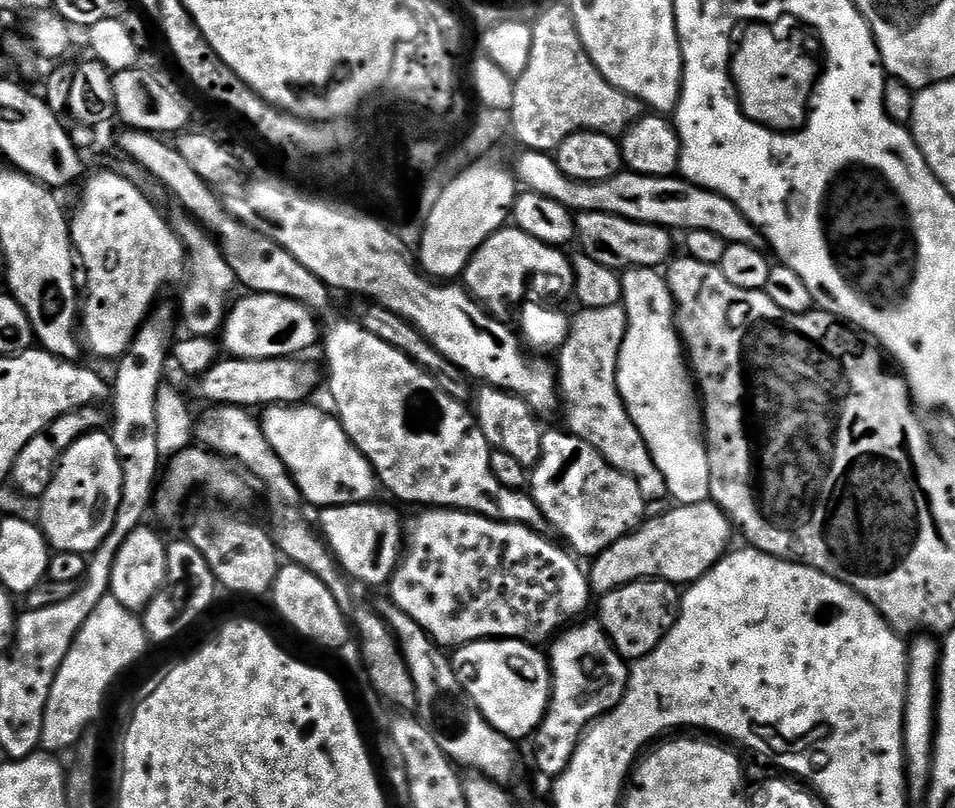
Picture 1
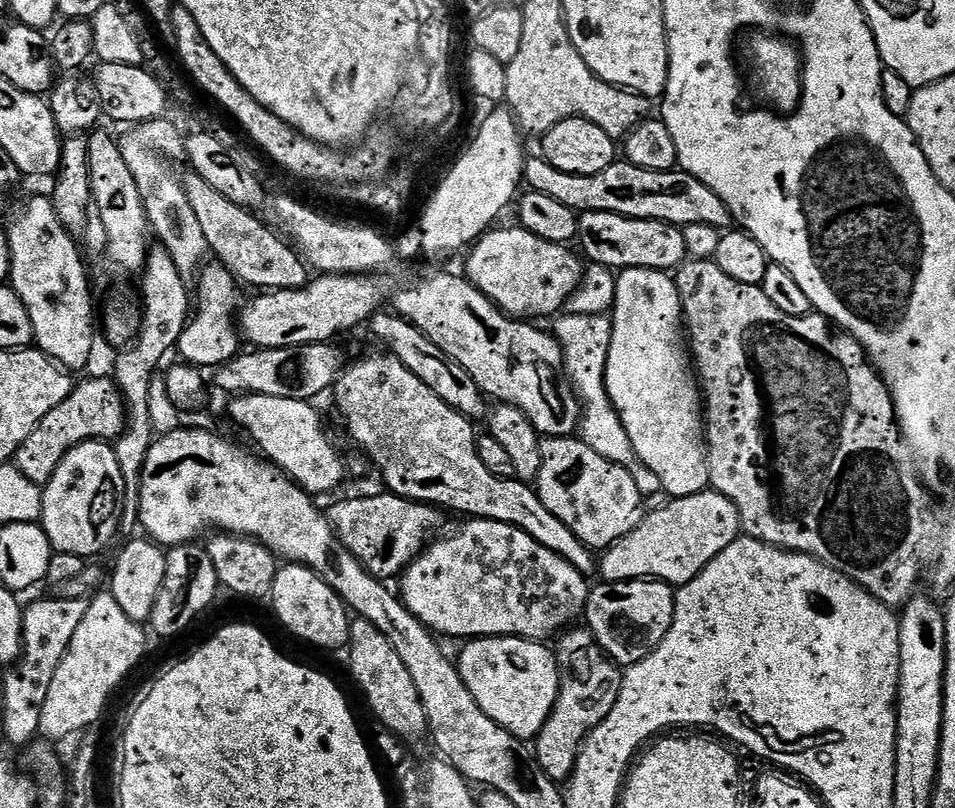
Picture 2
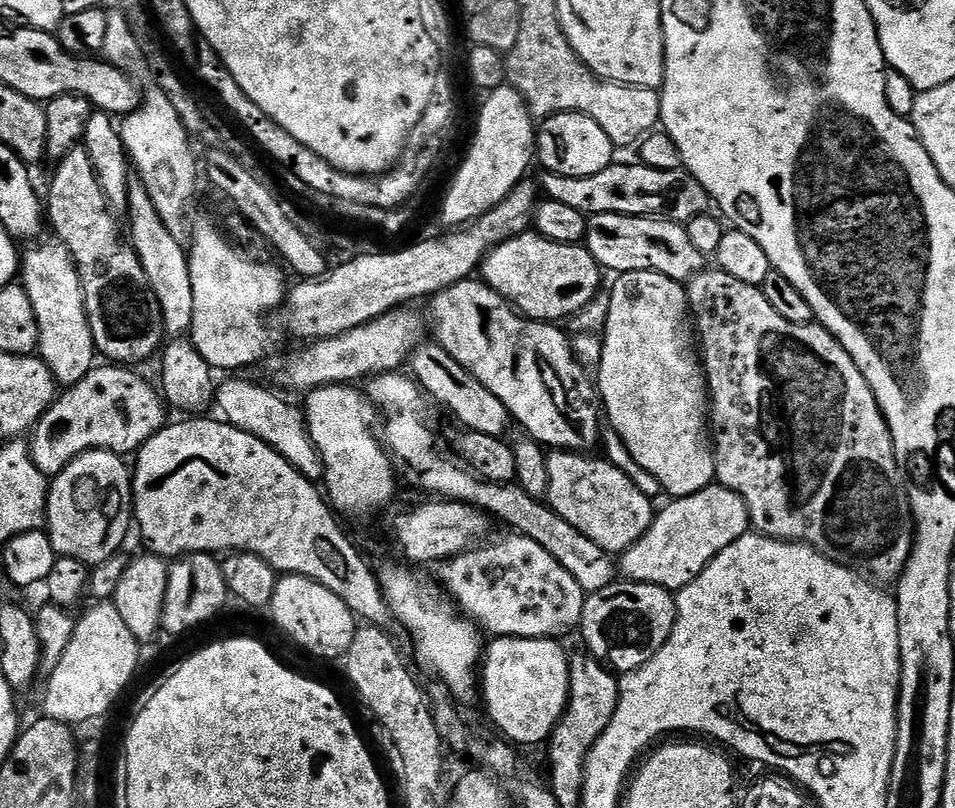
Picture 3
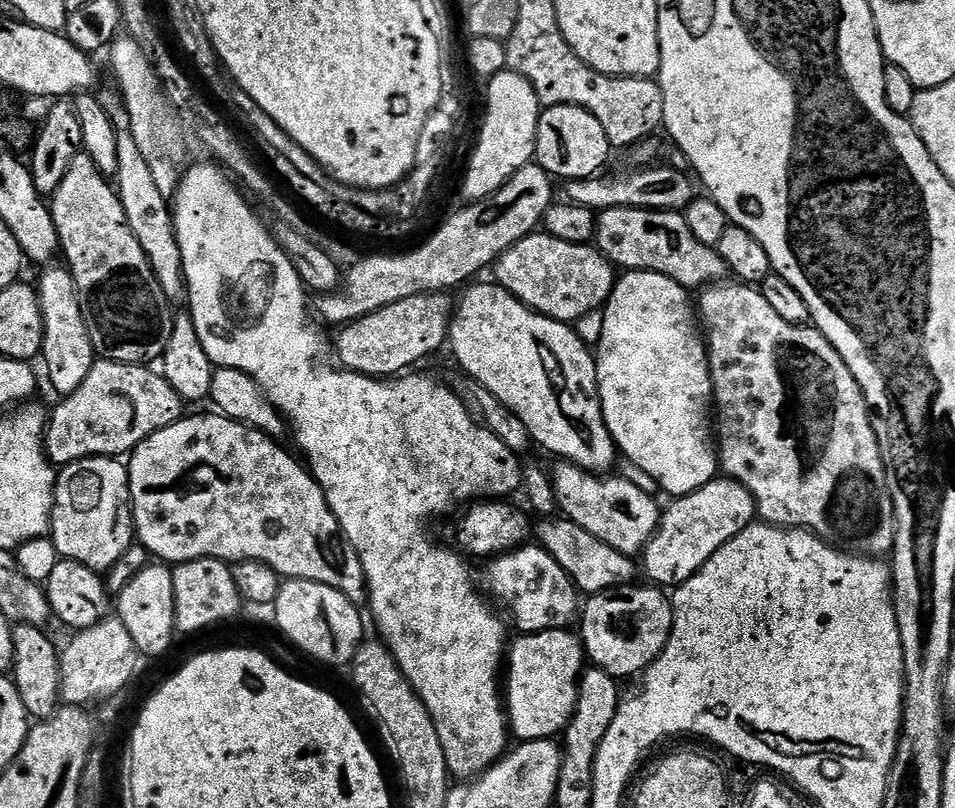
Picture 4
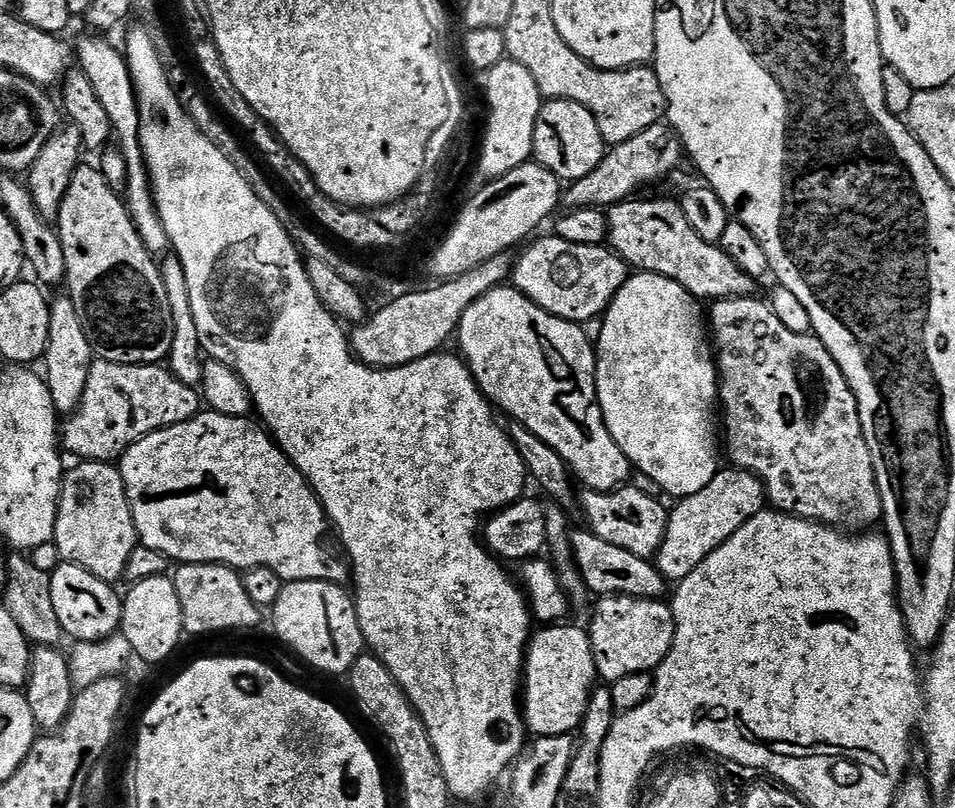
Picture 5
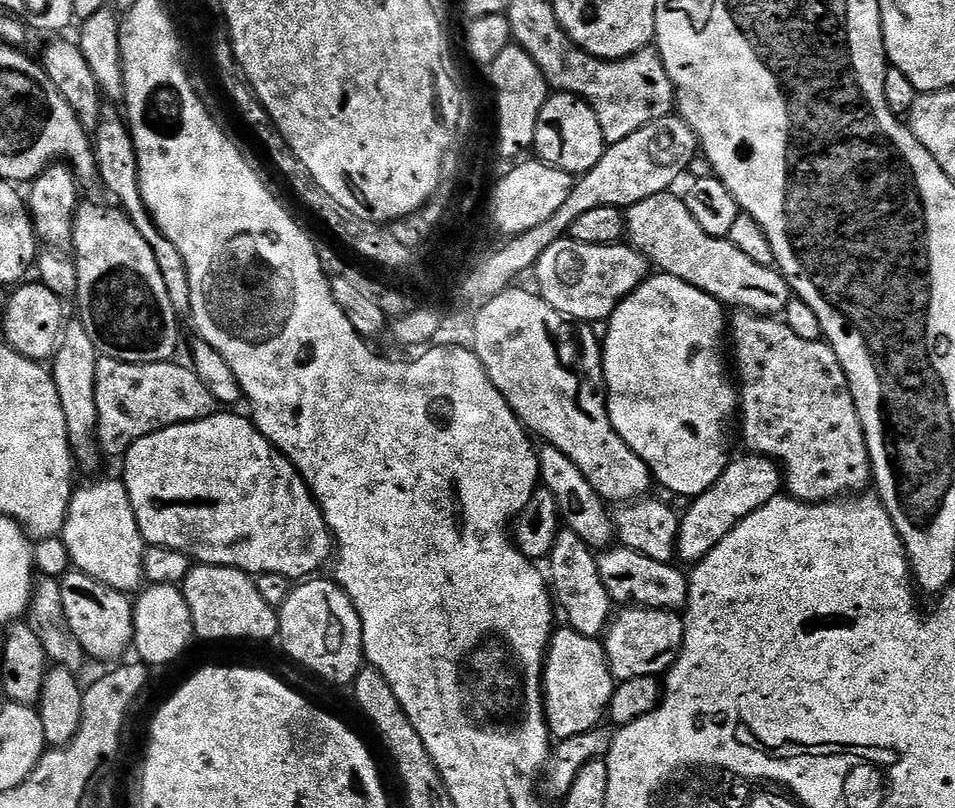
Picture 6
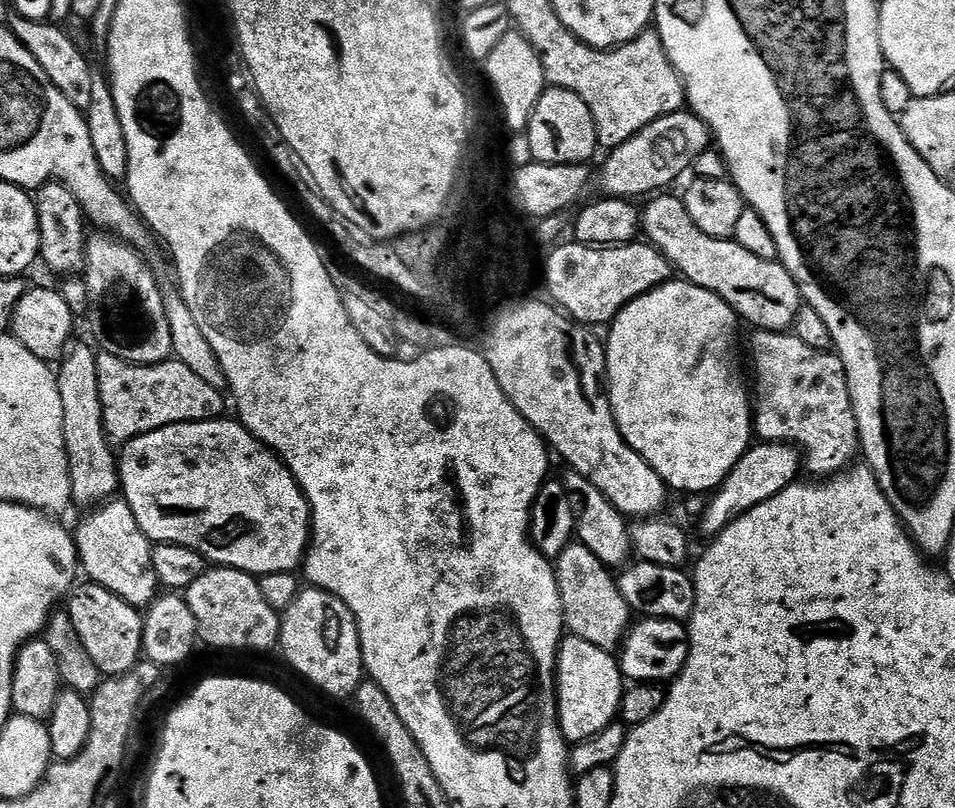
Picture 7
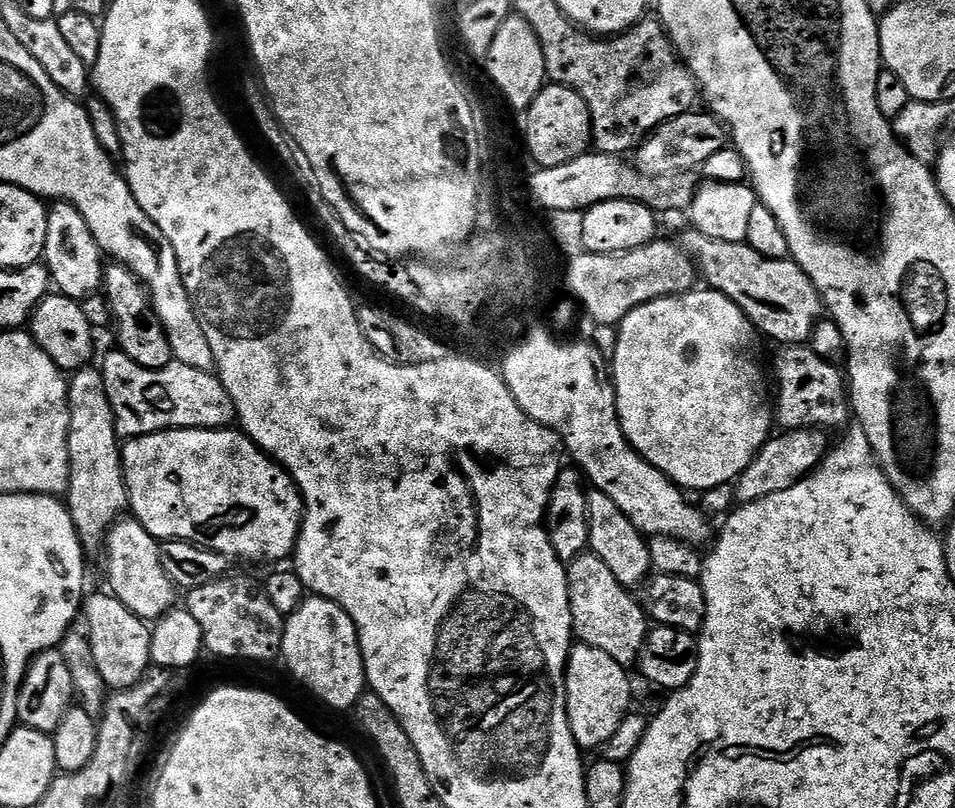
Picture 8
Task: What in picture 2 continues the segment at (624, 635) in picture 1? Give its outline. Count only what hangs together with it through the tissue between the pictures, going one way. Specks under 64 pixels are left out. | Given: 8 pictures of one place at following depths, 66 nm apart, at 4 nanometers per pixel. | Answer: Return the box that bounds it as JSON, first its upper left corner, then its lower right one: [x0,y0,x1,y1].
[582,580,676,666]

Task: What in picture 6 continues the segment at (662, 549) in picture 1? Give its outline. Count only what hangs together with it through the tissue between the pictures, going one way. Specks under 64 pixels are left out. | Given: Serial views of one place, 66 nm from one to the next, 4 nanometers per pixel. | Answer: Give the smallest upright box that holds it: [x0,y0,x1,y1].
[676,454,782,566]

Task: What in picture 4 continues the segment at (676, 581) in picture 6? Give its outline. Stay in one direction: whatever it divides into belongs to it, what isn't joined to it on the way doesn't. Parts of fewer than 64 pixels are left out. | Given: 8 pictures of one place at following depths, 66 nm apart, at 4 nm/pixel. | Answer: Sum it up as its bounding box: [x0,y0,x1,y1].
[534,518,638,593]

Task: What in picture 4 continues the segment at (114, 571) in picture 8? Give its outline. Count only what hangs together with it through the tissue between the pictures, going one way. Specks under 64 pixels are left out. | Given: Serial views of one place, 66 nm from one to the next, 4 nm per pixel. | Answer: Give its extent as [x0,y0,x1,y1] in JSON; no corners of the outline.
[50,456,134,574]

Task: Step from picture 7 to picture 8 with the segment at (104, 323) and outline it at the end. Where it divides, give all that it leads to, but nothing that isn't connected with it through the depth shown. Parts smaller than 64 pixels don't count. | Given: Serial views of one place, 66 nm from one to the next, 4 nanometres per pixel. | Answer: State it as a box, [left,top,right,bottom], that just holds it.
[102,264,173,369]

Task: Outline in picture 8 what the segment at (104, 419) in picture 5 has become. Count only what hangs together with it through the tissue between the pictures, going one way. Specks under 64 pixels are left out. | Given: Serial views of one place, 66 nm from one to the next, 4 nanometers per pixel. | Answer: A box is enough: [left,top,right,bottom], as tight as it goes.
[102,350,236,436]

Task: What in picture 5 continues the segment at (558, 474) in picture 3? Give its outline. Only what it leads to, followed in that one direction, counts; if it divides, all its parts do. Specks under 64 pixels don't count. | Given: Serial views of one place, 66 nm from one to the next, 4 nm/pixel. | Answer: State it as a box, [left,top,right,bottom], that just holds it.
[582,486,668,560]

